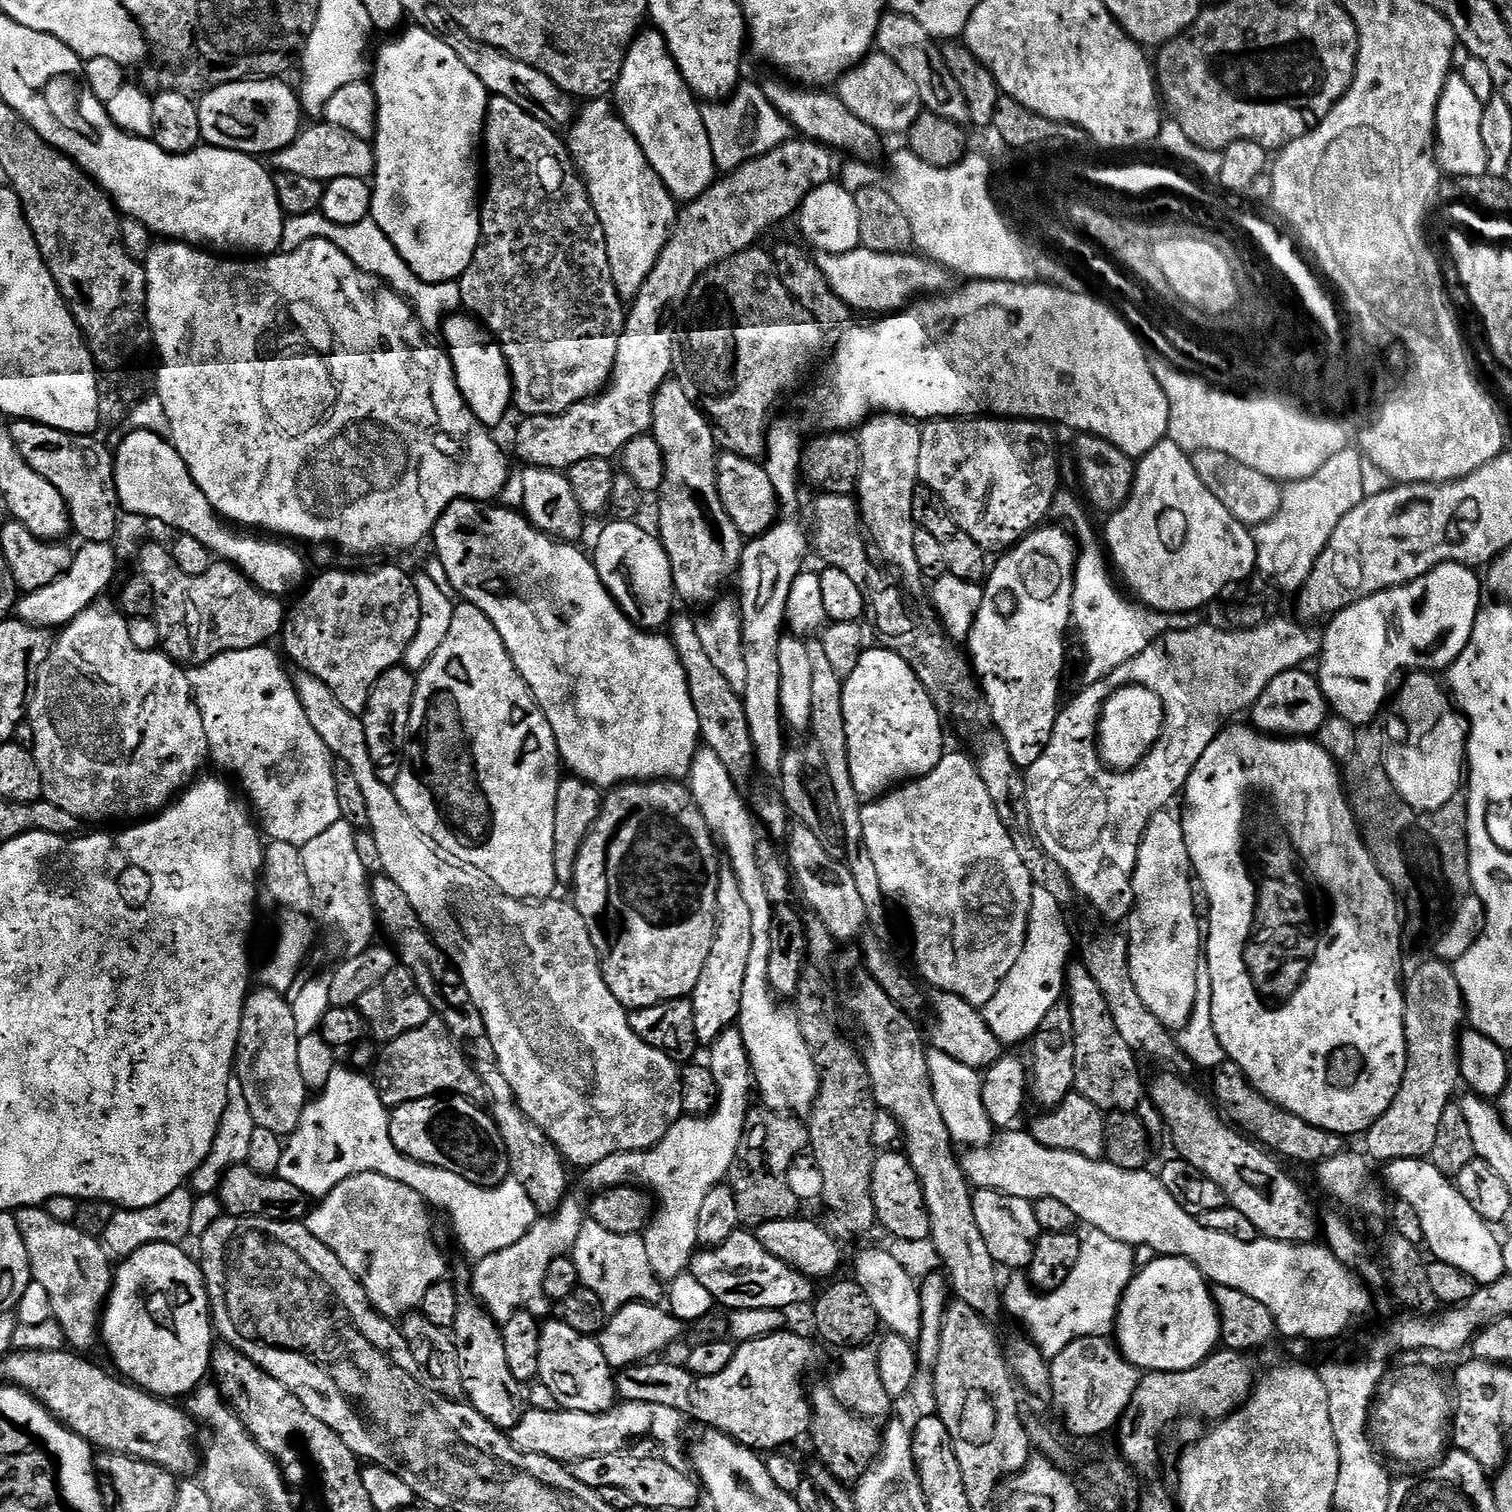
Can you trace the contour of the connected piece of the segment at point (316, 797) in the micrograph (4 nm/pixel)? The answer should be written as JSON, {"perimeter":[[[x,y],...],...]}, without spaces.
{"perimeter":[[[272,646],[227,652],[205,664],[189,667],[187,674],[202,714],[202,726],[206,726],[211,763],[233,772],[240,779],[248,795],[247,803],[254,809],[255,819],[269,841],[290,842],[301,849],[341,820],[338,794],[334,790],[334,757],[326,742],[318,738],[318,730],[310,726],[310,718],[306,718],[306,710],[302,710],[293,677],[290,672],[288,676],[285,661],[277,652]]]}

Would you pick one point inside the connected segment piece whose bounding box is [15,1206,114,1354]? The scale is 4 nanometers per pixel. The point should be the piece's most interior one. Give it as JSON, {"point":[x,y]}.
{"point":[72,1266]}

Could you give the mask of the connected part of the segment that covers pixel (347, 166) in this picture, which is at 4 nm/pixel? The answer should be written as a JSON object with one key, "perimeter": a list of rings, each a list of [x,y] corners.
{"perimeter":[[[316,122],[313,128],[305,127],[296,140],[280,152],[271,153],[271,167],[276,172],[302,174],[327,182],[334,178],[362,178],[368,180],[376,171],[376,153],[369,141],[350,134],[327,122]]]}

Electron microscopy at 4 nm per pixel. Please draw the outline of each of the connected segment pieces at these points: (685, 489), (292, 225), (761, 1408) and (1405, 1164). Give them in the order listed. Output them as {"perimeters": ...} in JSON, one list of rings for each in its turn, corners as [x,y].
{"perimeters":[[[[669,378],[656,392],[654,398],[654,418],[650,435],[658,442],[664,455],[664,481],[658,493],[660,509],[656,512],[656,520],[660,523],[658,539],[670,558],[672,586],[681,601],[688,604],[711,605],[721,599],[720,587],[728,579],[735,577],[740,571],[740,559],[746,540],[740,535],[738,526],[726,514],[726,506],[722,506],[722,498],[718,494],[718,478],[716,477],[716,461],[718,445],[712,421],[704,411],[686,394],[680,381]]],[[[319,214],[293,216],[285,219],[282,243],[285,249],[297,248],[311,240],[334,242],[338,246],[338,250],[342,250],[342,254],[346,254],[346,258],[350,258],[350,262],[354,262],[356,268],[376,277],[377,280],[384,281],[389,288],[399,292],[412,305],[416,318],[420,321],[425,333],[439,333],[446,317],[461,311],[459,283],[451,280],[445,284],[428,284],[417,278],[410,270],[410,266],[406,266],[406,262],[398,254],[398,250],[394,250],[390,238],[386,238],[386,234],[382,234],[380,227],[371,218],[358,222],[354,226],[338,226]]],[[[781,1330],[766,1338],[754,1338],[743,1341],[737,1347],[734,1358],[722,1370],[710,1378],[690,1374],[687,1367],[676,1364],[654,1364],[641,1362],[621,1368],[615,1373],[616,1395],[621,1401],[650,1402],[658,1406],[670,1406],[678,1410],[689,1421],[697,1420],[708,1430],[725,1432],[731,1440],[737,1440],[742,1446],[752,1449],[757,1454],[771,1454],[783,1449],[783,1444],[792,1444],[799,1436],[807,1437],[812,1421],[812,1405],[806,1395],[806,1388],[800,1383],[804,1380],[804,1371],[812,1364],[816,1348],[804,1336],[796,1332]]],[[[1420,1157],[1418,1159],[1396,1159],[1391,1160],[1385,1165],[1385,1172],[1384,1172],[1384,1178],[1386,1182],[1384,1181],[1385,1187],[1391,1192],[1391,1190],[1395,1193],[1394,1196],[1402,1200],[1404,1202],[1409,1202],[1410,1206],[1413,1207],[1415,1211],[1417,1211],[1417,1215],[1421,1219],[1421,1225],[1422,1225],[1422,1232],[1423,1232],[1423,1238],[1424,1238],[1424,1244],[1427,1248],[1427,1251],[1431,1254],[1431,1257],[1435,1260],[1440,1260],[1442,1262],[1447,1262],[1450,1264],[1450,1266],[1455,1266],[1458,1268],[1458,1270],[1462,1270],[1464,1274],[1468,1274],[1472,1280],[1476,1282],[1476,1284],[1479,1287],[1484,1287],[1486,1285],[1489,1285],[1490,1282],[1496,1282],[1498,1278],[1504,1276],[1504,1273],[1506,1273],[1505,1267],[1503,1265],[1503,1259],[1502,1259],[1502,1242],[1501,1239],[1492,1232],[1491,1228],[1493,1228],[1489,1221],[1484,1220],[1481,1218],[1481,1215],[1478,1214],[1476,1210],[1474,1210],[1473,1206],[1470,1205],[1470,1202],[1466,1201],[1466,1198],[1463,1198],[1460,1191],[1457,1190],[1455,1183],[1453,1181],[1442,1174],[1440,1170],[1436,1166],[1432,1164],[1432,1162],[1429,1159]]]]}

